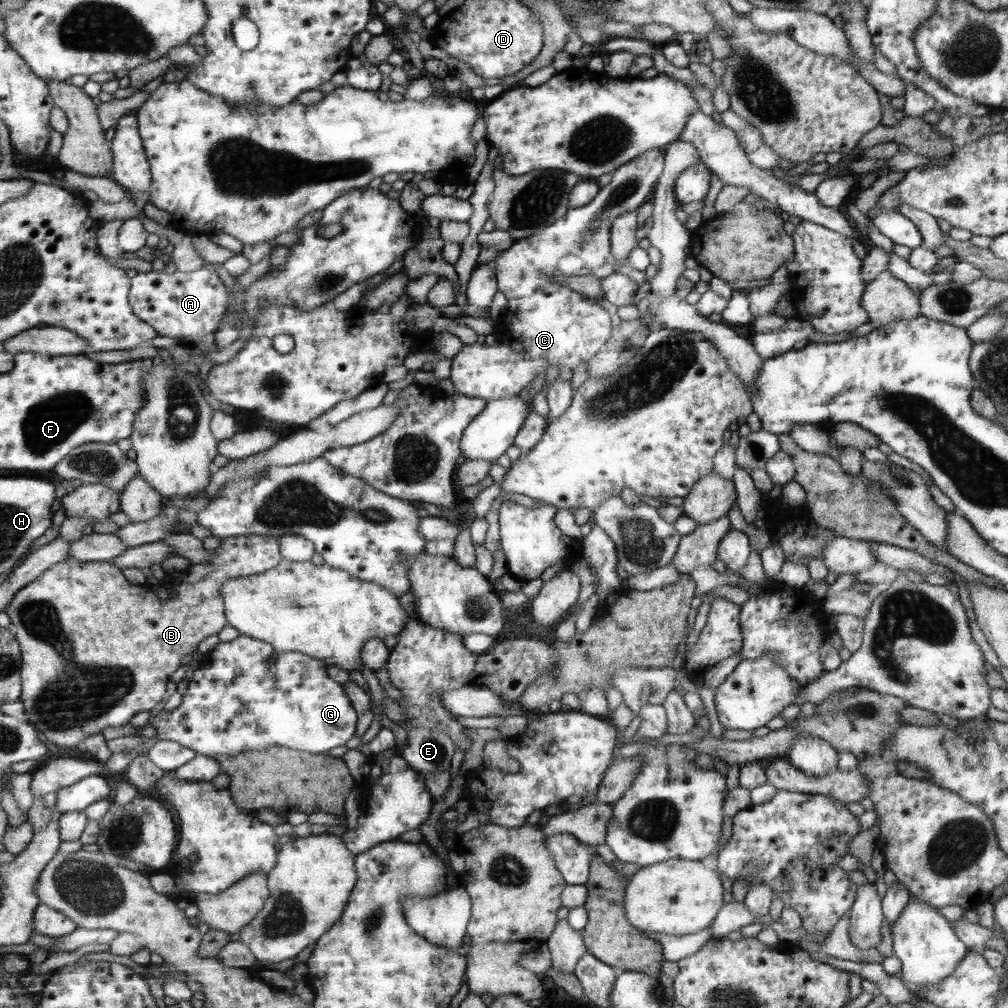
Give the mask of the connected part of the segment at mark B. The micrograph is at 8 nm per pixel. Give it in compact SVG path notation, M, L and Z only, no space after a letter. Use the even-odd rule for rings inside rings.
M250 534L246 536L236 536L224 538L222 543L214 549L209 550L210 557L200 564L210 565L212 572L204 579L199 580L196 584L184 583L181 579L177 584L166 584L168 600L158 600L156 594L148 588L148 586L134 586L134 584L123 576L120 569L111 562L78 562L74 560L64 560L54 567L46 570L42 576L30 582L28 586L24 586L14 600L6 606L5 613L12 622L10 630L16 634L17 641L20 642L21 660L24 665L21 667L22 692L21 699L24 703L24 711L30 724L34 724L44 738L62 746L62 748L76 748L85 742L87 736L93 735L95 732L102 733L104 728L116 728L120 724L128 724L138 712L149 711L166 696L166 684L168 684L168 676L172 676L178 668L180 668L180 660L182 656L190 654L206 636L218 635L222 626L226 626L226 615L224 611L224 601L222 599L222 584L228 579L246 578L246 576L254 576L262 574L262 572L270 571L278 566L283 560L281 553L281 545L278 537L268 535Z

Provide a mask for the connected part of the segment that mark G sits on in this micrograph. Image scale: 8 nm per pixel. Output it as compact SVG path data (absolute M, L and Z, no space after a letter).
M240 635L232 642L218 642L213 650L203 655L199 667L193 670L182 704L172 712L161 711L151 716L148 733L158 740L171 740L211 757L236 756L273 746L322 754L344 746L355 735L358 714L343 685L328 675L325 661L303 652L280 652L274 656L274 665L269 665L273 654L272 645L250 636Z

